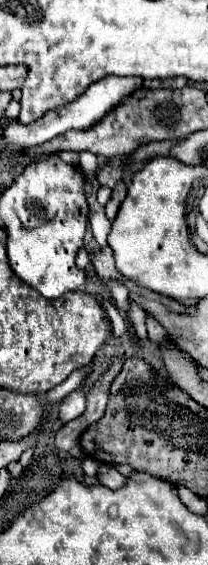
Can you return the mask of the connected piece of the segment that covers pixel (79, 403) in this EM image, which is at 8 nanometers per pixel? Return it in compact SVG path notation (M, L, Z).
M75 390L71 396L67 396L61 406L59 406L59 418L63 422L69 422L69 420L75 420L79 418L81 414L85 412L85 394L83 390Z

